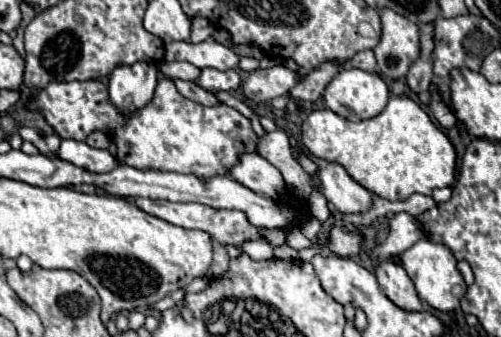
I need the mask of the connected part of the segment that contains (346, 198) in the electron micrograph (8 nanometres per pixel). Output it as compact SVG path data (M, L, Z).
M326 162L320 166L318 174L322 180L322 194L340 212L362 214L372 206L374 194L370 190L362 188L356 180L352 180L340 164Z

